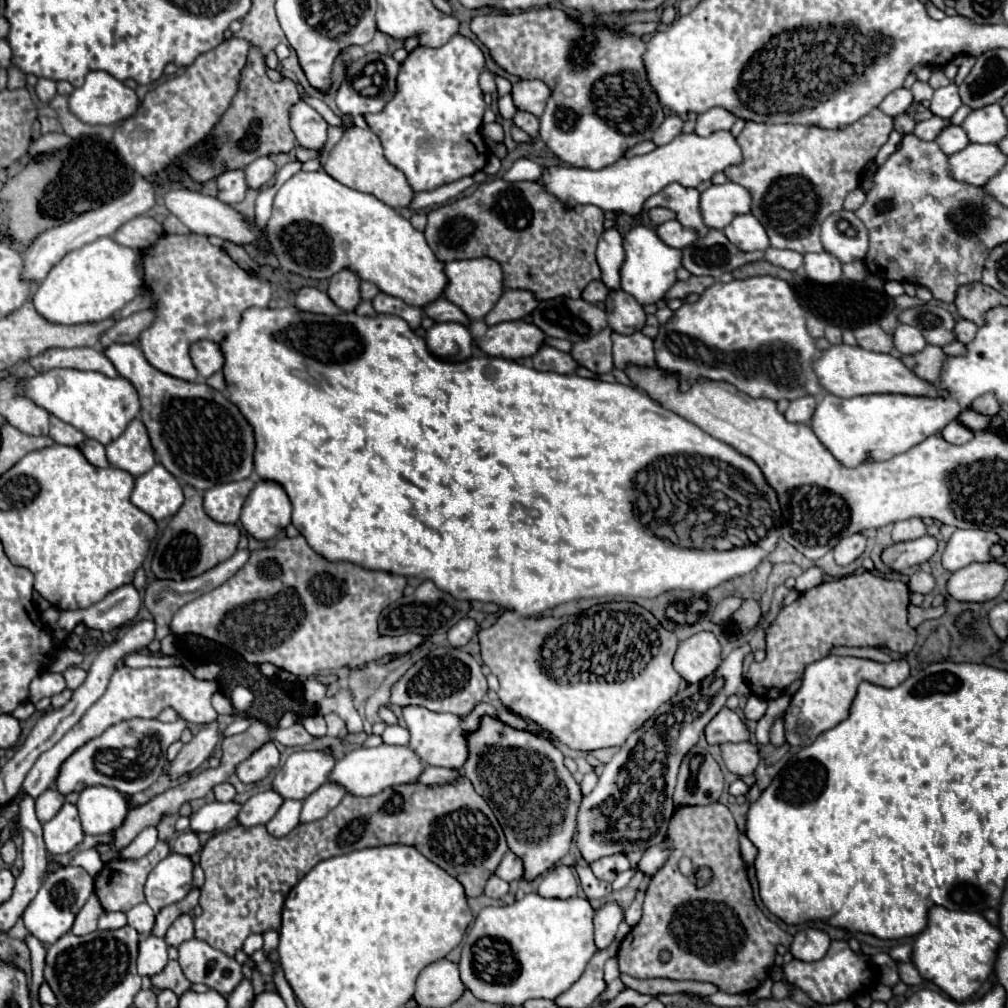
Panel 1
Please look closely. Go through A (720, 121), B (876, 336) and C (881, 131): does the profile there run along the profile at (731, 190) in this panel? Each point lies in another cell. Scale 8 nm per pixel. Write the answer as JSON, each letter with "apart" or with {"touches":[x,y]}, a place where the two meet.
{"A":"apart","B":"apart","C":{"touches":[745,189]}}

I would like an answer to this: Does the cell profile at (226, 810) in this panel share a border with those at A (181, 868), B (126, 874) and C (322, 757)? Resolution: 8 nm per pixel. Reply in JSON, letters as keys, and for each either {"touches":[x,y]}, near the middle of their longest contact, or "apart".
{"A":"apart","B":"apart","C":"apart"}

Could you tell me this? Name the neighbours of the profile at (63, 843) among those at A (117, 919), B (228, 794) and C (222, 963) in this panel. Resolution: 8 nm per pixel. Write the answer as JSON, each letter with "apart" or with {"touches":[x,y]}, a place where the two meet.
{"A":"apart","B":"apart","C":"apart"}

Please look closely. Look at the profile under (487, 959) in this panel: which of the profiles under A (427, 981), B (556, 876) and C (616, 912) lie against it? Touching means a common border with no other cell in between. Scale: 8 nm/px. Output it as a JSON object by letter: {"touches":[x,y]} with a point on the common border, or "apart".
{"A":{"touches":[460,975]},"B":{"touches":[556,897]},"C":{"touches":[593,929]}}

